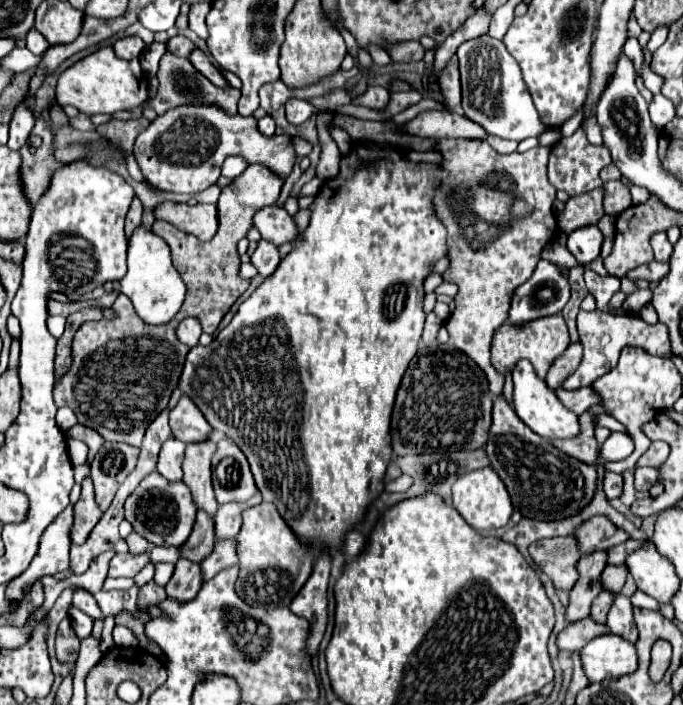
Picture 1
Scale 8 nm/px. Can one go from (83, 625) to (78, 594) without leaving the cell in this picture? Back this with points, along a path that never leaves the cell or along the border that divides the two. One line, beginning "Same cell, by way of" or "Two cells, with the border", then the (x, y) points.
Two cells, with the border (72, 607), (82, 610), (85, 614), (88, 614), (94, 621)

